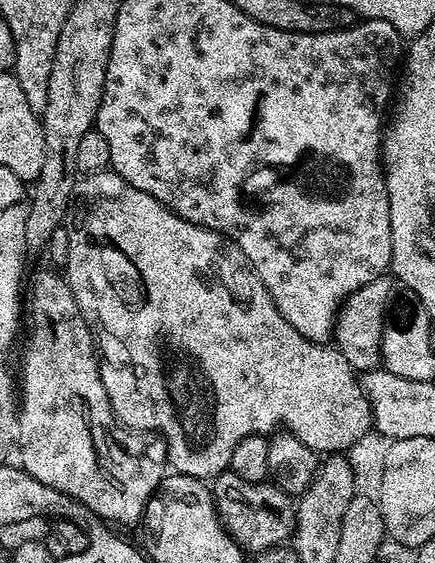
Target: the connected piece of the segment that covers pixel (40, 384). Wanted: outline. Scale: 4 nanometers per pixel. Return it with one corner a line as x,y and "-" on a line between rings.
39,271
35,275
35,280
31,283
31,296
25,299
25,319
31,322
31,336
27,339
27,348
23,351
23,381
21,377
21,402
17,407
19,417
19,430
17,432
17,459
22,469
31,474
37,481
41,481
42,485
52,486
53,489
59,490
61,493
68,494
69,497
81,501
82,505
87,505
93,513
97,513
108,524
115,523
135,523
144,518
147,513
147,502
150,501
152,495
155,494
155,488
161,482
161,470
155,463
143,463
143,459
139,455
134,455
131,451
126,451
119,444
119,439
115,436
115,427
117,428
117,420
111,406
109,405
109,397
105,393
105,385
101,381
101,373
99,372
99,360
95,349
95,341
91,337
91,331
87,328
85,317
81,317
81,309
77,309
77,301
73,297
73,293
69,289
66,278
62,274
59,275
55,271

